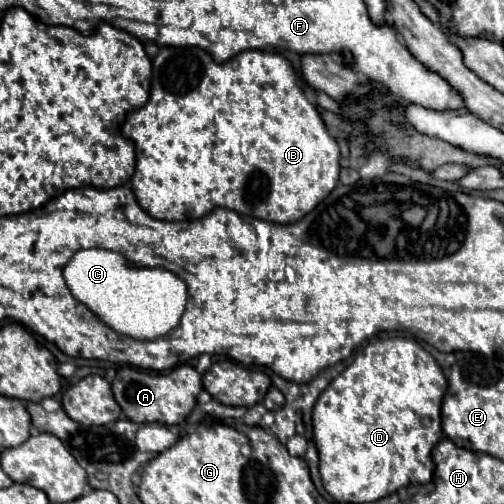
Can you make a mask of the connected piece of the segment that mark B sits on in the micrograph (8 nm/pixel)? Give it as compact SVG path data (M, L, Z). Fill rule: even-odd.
M161 48L161 52L153 58L153 84L151 84L153 100L149 96L147 104L135 112L127 114L127 120L121 128L121 134L127 136L135 144L137 166L131 176L131 186L135 198L141 208L159 220L195 220L209 214L213 208L229 208L239 214L247 214L261 220L271 220L275 224L293 224L301 220L307 212L311 212L321 200L325 200L339 180L339 146L329 136L319 112L305 98L303 90L297 84L297 74L287 58L273 52L247 50L239 52L231 60L217 64L205 50L201 48Z

